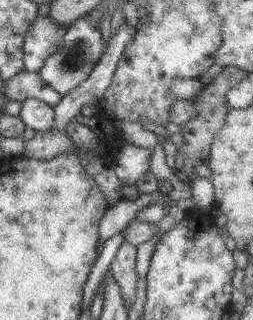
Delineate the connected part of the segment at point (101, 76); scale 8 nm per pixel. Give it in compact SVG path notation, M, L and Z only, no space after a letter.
M126 23L120 25L118 33L112 37L108 49L92 69L88 78L74 87L67 95L61 97L60 102L53 107L55 119L50 128L51 131L64 133L66 124L76 114L81 113L83 106L95 105L98 100L103 98L106 89L111 85L118 61L133 40L134 34L134 28L130 28Z

